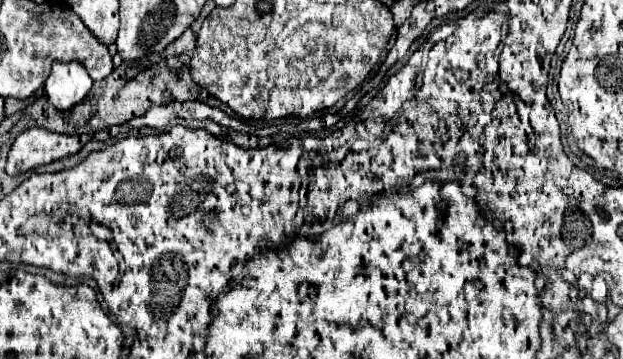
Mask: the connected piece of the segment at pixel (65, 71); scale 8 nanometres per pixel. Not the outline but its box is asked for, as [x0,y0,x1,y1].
[44,61,92,109]

